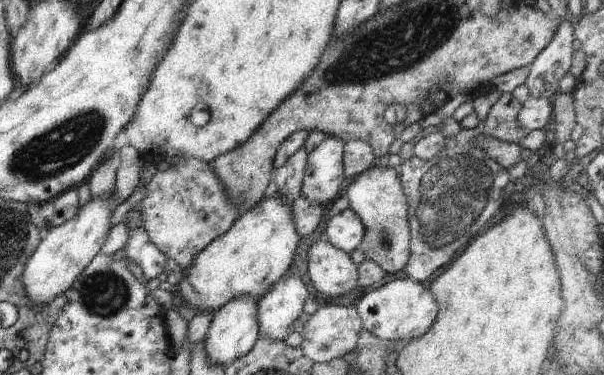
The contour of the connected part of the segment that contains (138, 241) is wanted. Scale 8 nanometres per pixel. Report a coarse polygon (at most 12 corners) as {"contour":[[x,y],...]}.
{"contour":[[140,211],[124,217],[125,261],[155,279],[168,257],[151,241]]}

